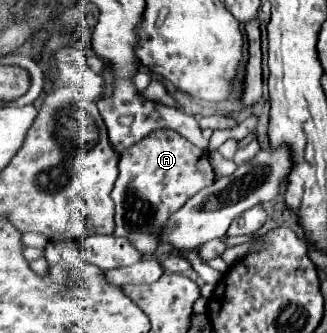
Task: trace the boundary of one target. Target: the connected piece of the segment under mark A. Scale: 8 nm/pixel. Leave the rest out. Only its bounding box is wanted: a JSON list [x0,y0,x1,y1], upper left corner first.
[112,129,214,253]

